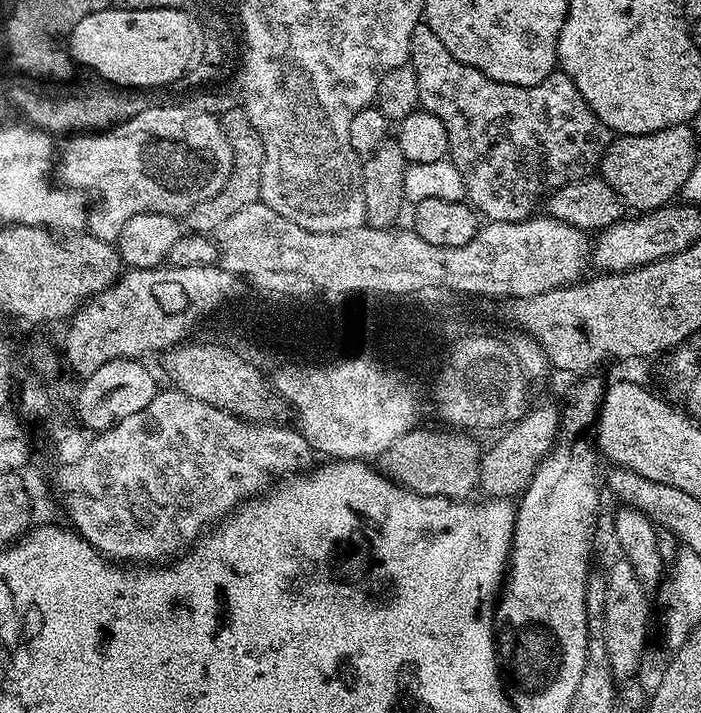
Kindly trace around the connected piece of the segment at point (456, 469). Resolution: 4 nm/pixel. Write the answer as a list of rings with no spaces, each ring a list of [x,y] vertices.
[[[417,426],[411,432],[402,434],[402,438],[381,452],[378,457],[379,471],[389,480],[420,496],[471,497],[472,488],[474,492],[480,480],[480,444],[460,430],[435,432],[424,427]]]

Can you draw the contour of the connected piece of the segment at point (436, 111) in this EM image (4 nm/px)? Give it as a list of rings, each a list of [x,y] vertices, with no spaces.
[[[423,22],[414,26],[408,55],[418,80],[419,107],[423,111],[437,116],[439,121],[442,122],[442,126],[446,128],[446,138],[448,139],[447,159],[451,160],[453,166],[458,170],[458,174],[462,174],[467,203],[485,221],[518,222],[519,220],[529,219],[537,211],[538,201],[541,197],[551,192],[553,188],[560,188],[564,184],[575,184],[577,180],[583,180],[593,175],[599,169],[600,159],[604,156],[604,151],[608,149],[609,144],[614,139],[613,133],[609,132],[607,126],[597,118],[594,110],[590,110],[590,106],[586,102],[586,98],[582,98],[578,86],[574,86],[574,82],[562,70],[551,72],[542,82],[538,82],[538,86],[514,86],[513,84],[494,82],[494,78],[474,70],[474,66],[466,66],[462,62],[458,62],[458,58],[454,58],[450,54],[450,50],[446,50],[446,46],[442,46],[442,42],[438,42],[438,34],[434,34],[434,30],[430,30],[430,26]]]

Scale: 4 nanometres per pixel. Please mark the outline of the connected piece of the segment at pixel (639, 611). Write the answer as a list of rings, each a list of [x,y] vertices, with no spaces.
[[[617,558],[612,569],[607,569],[605,638],[609,666],[617,681],[631,681],[645,659],[644,643],[648,640],[648,596],[649,589],[638,578],[634,566],[623,558]]]

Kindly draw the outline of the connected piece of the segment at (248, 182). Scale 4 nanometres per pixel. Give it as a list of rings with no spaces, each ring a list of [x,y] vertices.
[[[237,106],[230,110],[219,117],[219,121],[230,142],[232,173],[226,178],[226,184],[222,186],[222,190],[218,190],[218,194],[214,194],[214,198],[206,198],[206,202],[198,202],[198,206],[194,206],[187,212],[187,231],[192,234],[215,234],[224,225],[226,218],[234,218],[234,214],[238,214],[238,210],[246,210],[246,206],[260,200],[260,178],[264,161],[262,140],[258,138],[254,126],[250,126],[243,107]]]

